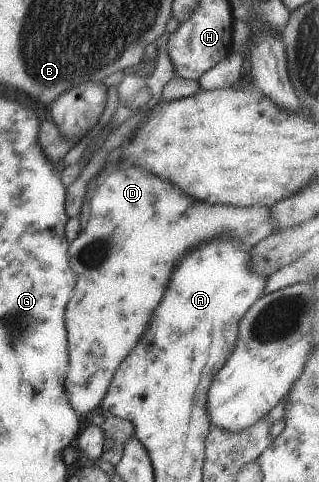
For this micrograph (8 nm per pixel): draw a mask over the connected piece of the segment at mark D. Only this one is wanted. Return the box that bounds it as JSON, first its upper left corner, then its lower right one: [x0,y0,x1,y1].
[63,162,275,418]

